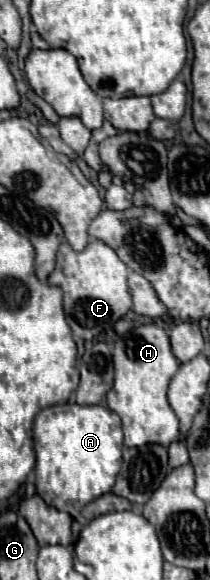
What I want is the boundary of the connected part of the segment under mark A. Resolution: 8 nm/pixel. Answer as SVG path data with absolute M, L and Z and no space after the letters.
M65 403L65 405L53 405L37 413L33 423L33 441L35 441L35 487L39 497L59 509L67 511L69 515L77 517L79 511L93 499L109 493L115 485L115 477L121 469L121 447L123 447L123 433L121 433L121 419L117 413L113 413L105 405L77 405L77 403Z

